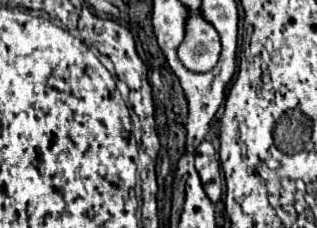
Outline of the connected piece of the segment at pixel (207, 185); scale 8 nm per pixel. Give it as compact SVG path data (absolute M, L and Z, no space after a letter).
M201 142L195 152L195 168L203 182L205 194L211 202L217 202L223 193L224 182L221 175L221 166L215 156L215 148L211 142Z

